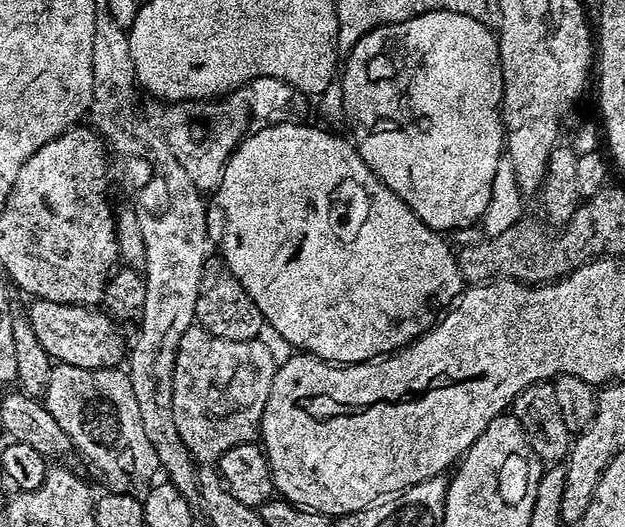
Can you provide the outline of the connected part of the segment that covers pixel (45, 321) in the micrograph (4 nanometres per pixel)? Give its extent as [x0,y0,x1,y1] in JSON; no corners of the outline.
[28,299,126,371]

